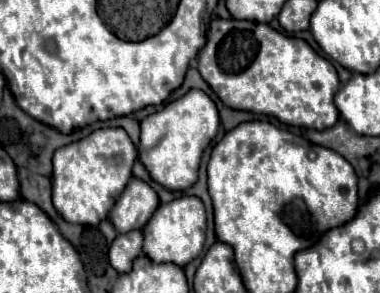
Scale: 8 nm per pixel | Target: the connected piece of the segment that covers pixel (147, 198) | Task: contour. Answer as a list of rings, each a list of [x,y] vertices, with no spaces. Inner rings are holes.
[[[133,177],[109,213],[109,221],[117,233],[133,231],[133,227],[143,229],[157,207],[159,199],[155,191],[145,181]]]

